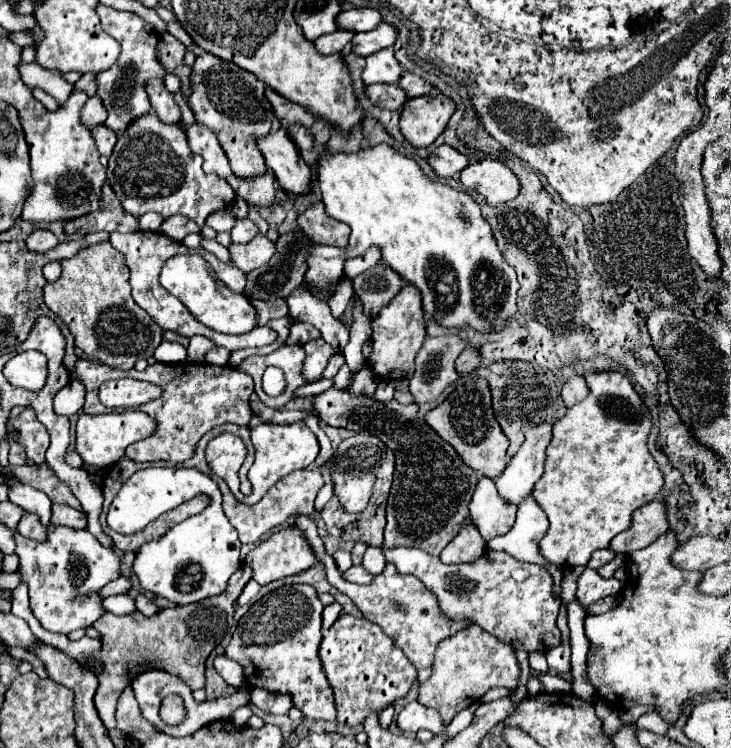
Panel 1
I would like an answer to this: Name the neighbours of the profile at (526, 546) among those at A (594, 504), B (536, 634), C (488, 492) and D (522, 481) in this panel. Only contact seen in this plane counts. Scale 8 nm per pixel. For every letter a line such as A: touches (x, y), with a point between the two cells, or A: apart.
A: touches (543, 535)
B: touches (526, 561)
C: touches (509, 529)
D: touches (523, 500)

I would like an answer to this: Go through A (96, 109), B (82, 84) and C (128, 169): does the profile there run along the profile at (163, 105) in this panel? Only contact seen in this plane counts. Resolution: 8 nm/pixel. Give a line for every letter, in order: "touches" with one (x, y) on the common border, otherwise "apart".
A: apart
B: apart
C: touches (163, 121)

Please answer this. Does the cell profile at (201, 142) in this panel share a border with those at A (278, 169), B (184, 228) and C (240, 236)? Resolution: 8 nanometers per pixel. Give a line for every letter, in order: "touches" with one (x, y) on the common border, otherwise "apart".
A: apart
B: apart
C: apart

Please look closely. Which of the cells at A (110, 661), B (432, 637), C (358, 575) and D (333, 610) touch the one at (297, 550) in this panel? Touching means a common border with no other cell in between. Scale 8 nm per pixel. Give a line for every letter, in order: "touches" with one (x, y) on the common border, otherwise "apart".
A: touches (249, 567)
B: touches (307, 542)
C: apart
D: apart

